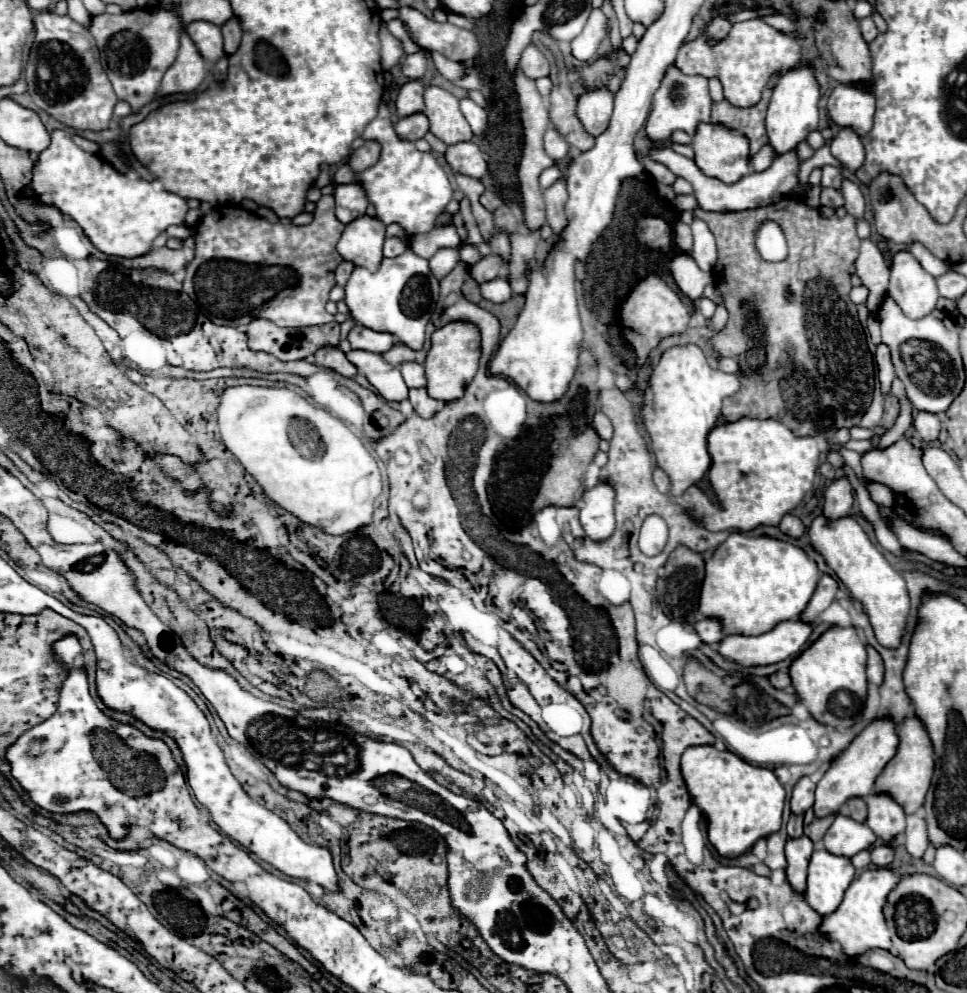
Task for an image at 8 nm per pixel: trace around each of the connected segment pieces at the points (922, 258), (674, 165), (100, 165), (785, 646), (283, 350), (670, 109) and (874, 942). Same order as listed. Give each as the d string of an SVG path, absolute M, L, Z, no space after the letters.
M912 241L910 245L906 245L906 249L908 249L908 253L912 253L914 255L914 259L930 273L930 275L934 275L934 277L938 277L938 275L942 275L942 273L946 273L948 269L950 269L950 265L946 265L946 261L938 261L922 243L918 243L918 241Z
M652 147L648 149L648 153L644 153L646 157L650 157L656 163L666 165L676 177L686 179L692 187L694 187L694 197L698 199L698 205L704 211L746 211L746 209L754 209L754 207L762 207L762 205L770 205L780 201L782 197L788 197L790 191L798 185L796 173L798 173L798 159L796 153L784 153L780 157L774 159L774 163L762 171L762 173L750 173L746 177L742 177L740 181L736 181L734 185L726 185L722 181L718 181L716 177L708 177L702 173L702 169L698 169L698 165L694 163L694 159L688 159L676 151L672 151L670 147Z
M52 131L52 143L48 149L40 153L38 163L34 165L34 181L32 187L26 189L26 195L32 195L32 191L44 201L56 205L62 213L68 213L86 233L86 237L106 255L120 255L120 257L138 257L148 253L148 247L170 225L182 225L184 217L188 213L186 199L168 193L160 189L156 183L142 181L142 179L130 179L124 173L118 173L108 161L90 155L74 145L68 131Z
M790 619L790 621L780 621L772 631L768 633L762 633L758 637L746 637L746 635L726 635L720 645L718 645L718 651L730 659L730 661L736 661L744 667L752 667L752 665L770 665L770 663L778 663L778 661L784 661L792 655L798 655L806 641L810 639L812 631L814 631L814 623L806 623L802 619Z
M252 319L246 325L248 335L248 347L254 351L266 351L278 357L280 361L292 361L292 359L304 359L314 355L324 345L338 345L340 343L340 325L336 321L326 325L314 325L314 327L298 327L298 329L284 329L268 319Z
M670 67L662 79L660 89L654 95L654 103L652 103L652 113L646 121L646 131L648 137L654 143L666 141L670 139L672 131L682 129L688 135L696 133L696 125L700 121L710 121L710 93L708 93L708 79L706 77L698 77L698 75L684 75L680 73L676 67Z
M888 867L866 869L858 879L854 879L850 883L840 907L834 913L824 917L820 931L828 933L830 939L838 941L842 945L844 953L850 957L856 957L856 955L860 955L868 949L876 949L876 947L896 953L896 949L890 941L890 933L886 929L886 919L884 919L882 909L886 905L886 897L890 895L890 889L894 889L894 885L898 885L900 879L902 879L902 875Z

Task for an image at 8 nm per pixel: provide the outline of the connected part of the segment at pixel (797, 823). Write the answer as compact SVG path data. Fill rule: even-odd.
M792 815L788 821L788 835L802 837L804 835L804 815Z

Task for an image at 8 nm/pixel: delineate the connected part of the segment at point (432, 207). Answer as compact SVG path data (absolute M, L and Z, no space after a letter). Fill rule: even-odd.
M386 103L380 105L376 119L368 123L362 137L374 139L382 145L380 161L356 177L356 181L362 183L370 203L374 203L376 217L384 225L402 225L402 229L406 229L406 233L410 235L432 231L436 225L436 217L446 211L446 205L452 199L452 185L442 165L434 159L432 153L418 151L412 141L402 141L402 137L394 133Z

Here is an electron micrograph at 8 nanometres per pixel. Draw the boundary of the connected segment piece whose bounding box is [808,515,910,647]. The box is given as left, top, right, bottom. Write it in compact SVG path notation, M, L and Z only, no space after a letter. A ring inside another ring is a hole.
M818 515L810 529L810 541L818 553L824 555L826 563L834 569L838 579L852 591L852 595L862 603L870 617L876 639L884 647L898 647L904 633L904 621L910 611L910 599L902 575L882 557L882 553L870 543L858 521L850 515L840 519L828 519Z

